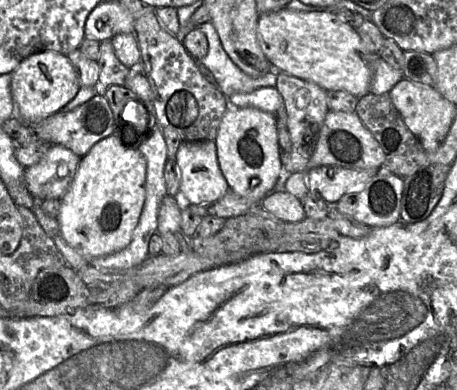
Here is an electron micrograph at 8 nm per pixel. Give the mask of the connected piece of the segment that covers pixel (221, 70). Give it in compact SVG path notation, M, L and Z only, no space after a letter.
M211 21L200 24L198 28L206 35L209 47L207 55L196 61L208 68L212 75L212 81L226 98L237 93L248 93L261 87L276 87L279 71L272 69L260 78L247 75L224 50Z

